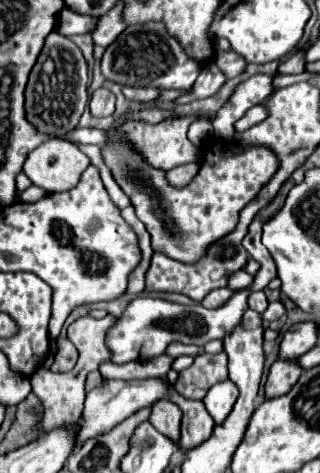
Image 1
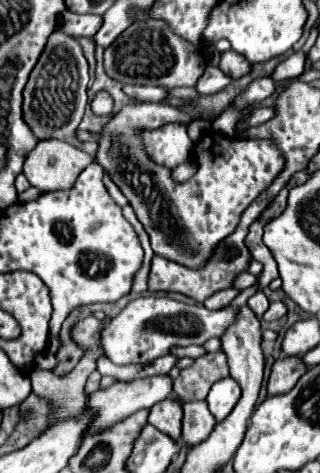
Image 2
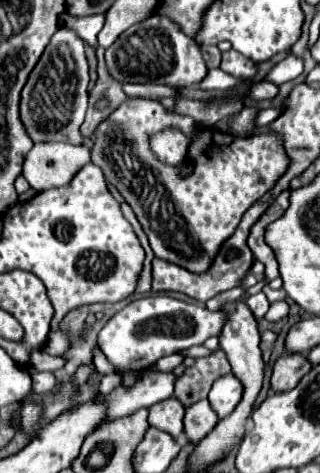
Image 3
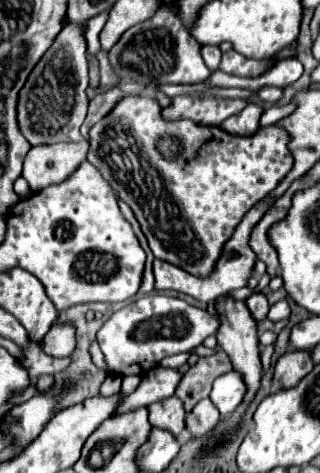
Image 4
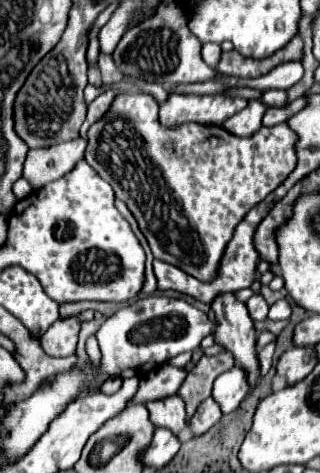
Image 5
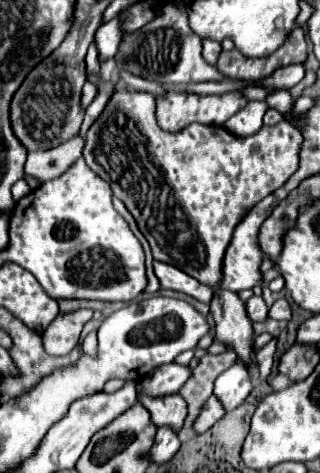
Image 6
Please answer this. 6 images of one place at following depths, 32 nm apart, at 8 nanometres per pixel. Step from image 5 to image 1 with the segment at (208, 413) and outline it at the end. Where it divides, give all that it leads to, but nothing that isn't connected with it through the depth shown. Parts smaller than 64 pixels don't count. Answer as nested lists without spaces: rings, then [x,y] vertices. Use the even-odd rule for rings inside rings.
[[[168,386],[168,400],[174,402],[184,414],[178,446],[182,450],[192,450],[192,448],[200,446],[204,440],[208,440],[208,436],[212,434],[212,428],[214,428],[214,420],[208,416],[204,404],[200,400],[184,398],[182,394],[178,394],[174,390],[174,386],[172,388]]]

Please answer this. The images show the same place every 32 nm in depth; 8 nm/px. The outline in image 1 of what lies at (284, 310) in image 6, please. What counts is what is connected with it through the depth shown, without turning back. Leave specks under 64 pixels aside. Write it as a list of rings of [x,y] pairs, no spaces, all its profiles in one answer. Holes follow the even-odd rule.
[[[270,302],[268,308],[266,308],[266,312],[262,314],[262,318],[270,322],[270,320],[278,320],[282,314],[284,314],[284,306],[282,306],[282,302]]]

